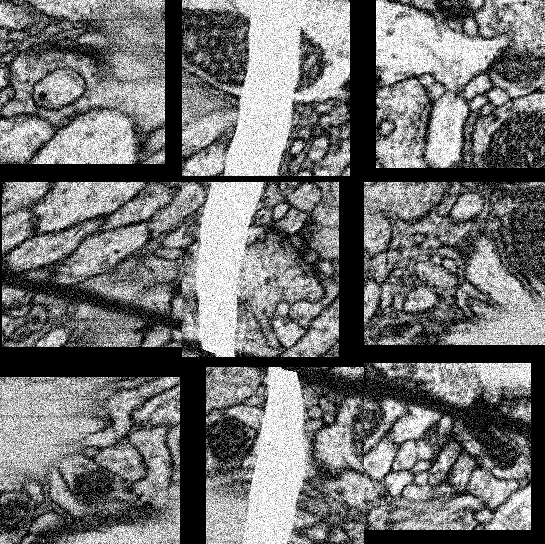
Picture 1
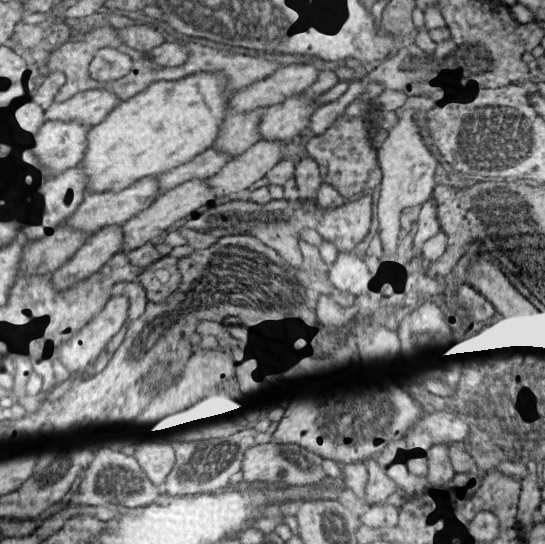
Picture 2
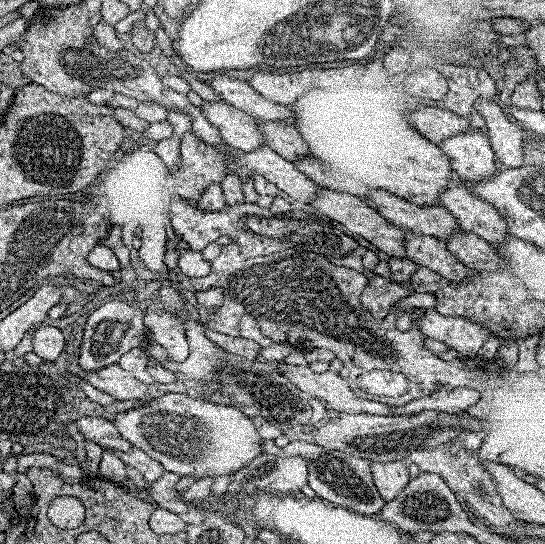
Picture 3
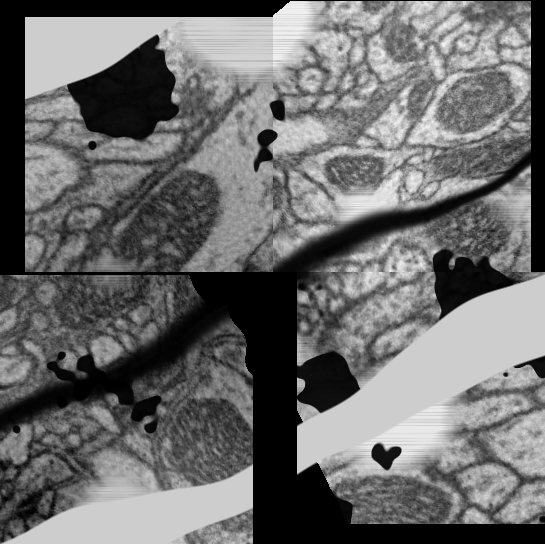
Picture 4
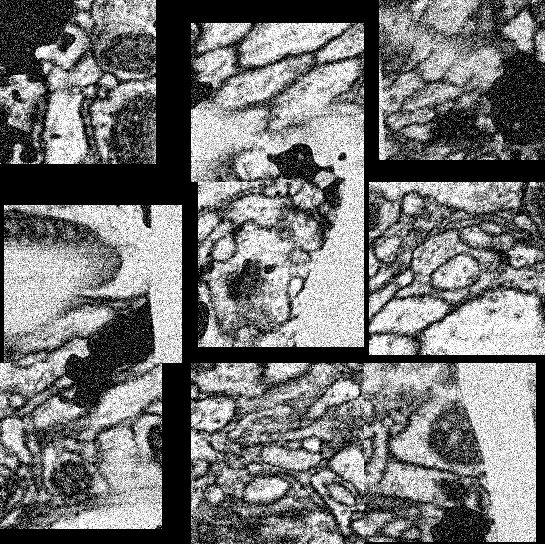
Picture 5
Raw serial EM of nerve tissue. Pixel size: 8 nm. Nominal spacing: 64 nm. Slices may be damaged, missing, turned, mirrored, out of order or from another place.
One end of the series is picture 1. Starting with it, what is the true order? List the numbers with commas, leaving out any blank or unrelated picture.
1, 5, 4, 2, 3

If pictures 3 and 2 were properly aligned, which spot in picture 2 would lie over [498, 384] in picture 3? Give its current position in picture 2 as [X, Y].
[49, 413]

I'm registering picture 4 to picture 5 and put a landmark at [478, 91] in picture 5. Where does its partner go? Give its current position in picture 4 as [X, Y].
[520, 8]

